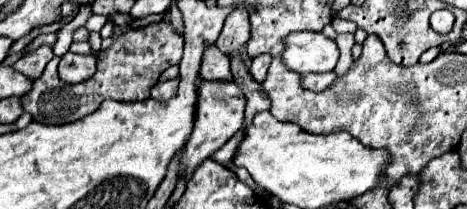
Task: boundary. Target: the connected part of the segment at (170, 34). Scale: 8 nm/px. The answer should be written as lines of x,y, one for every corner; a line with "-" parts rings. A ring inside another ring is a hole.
158,21
146,27
130,29
120,35
108,49
98,53
98,71
92,79
68,85
60,81
56,73
54,59
46,65
40,79
34,81
34,87
28,95
20,97
22,109
28,111
34,121
46,125
64,125
84,115
92,113
104,99
114,101
142,101
148,99
148,91
158,83
158,77
170,65
176,65
182,58
182,37
172,27
172,21

